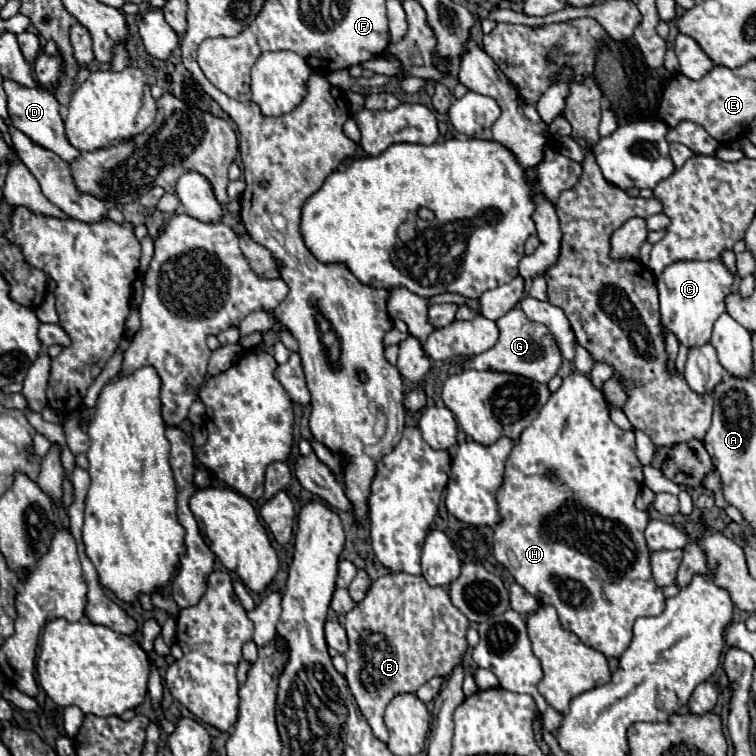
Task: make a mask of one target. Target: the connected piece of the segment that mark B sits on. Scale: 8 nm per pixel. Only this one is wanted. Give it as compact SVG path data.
M406 572L386 574L372 582L366 598L344 616L344 628L348 632L350 642L350 648L344 654L348 662L348 670L344 676L356 698L358 708L366 716L378 740L388 740L388 730L384 726L384 710L396 694L416 692L434 676L450 676L454 666L462 660L462 656L468 650L468 642L464 636L468 624L468 618L452 606L448 590L444 586L430 586L422 576L412 576Z

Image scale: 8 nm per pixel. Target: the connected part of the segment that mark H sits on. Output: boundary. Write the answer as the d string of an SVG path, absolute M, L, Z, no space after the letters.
M572 372L562 380L562 386L550 396L546 406L540 410L538 418L516 440L516 446L514 446L514 450L512 450L508 462L506 462L504 484L500 486L500 490L496 494L498 508L500 508L500 514L502 514L500 524L494 528L494 556L496 556L496 560L504 568L508 568L508 572L516 578L516 582L528 594L532 594L540 604L554 606L558 610L560 622L566 630L574 632L586 646L590 646L598 652L604 652L606 656L616 656L616 658L620 658L624 654L624 650L630 646L634 620L640 618L640 616L658 616L664 610L664 602L666 602L662 588L654 582L652 570L650 570L650 550L648 550L646 540L644 540L644 528L648 524L648 514L640 512L634 506L634 498L636 498L640 484L644 480L642 464L638 462L634 450L636 450L634 432L632 430L620 430L610 420L608 406L606 406L602 392L598 388L594 388L594 384L590 382L588 376L584 376L580 372Z

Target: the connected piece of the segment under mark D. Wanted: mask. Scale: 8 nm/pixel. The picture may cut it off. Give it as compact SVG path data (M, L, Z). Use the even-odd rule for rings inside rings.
M4 80L4 90L8 94L8 112L12 118L12 124L22 130L26 136L30 136L38 146L52 150L66 162L74 162L74 158L80 156L80 150L74 148L66 134L64 134L64 122L60 118L60 104L56 102L54 94L42 90L42 88L24 88L12 80Z

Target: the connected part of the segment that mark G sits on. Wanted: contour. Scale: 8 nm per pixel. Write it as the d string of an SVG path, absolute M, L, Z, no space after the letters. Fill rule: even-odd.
M518 306L512 308L508 314L504 314L502 318L498 318L496 324L498 324L498 330L500 330L498 342L490 350L466 358L462 362L464 370L474 368L474 370L508 372L508 374L518 374L518 376L536 380L540 384L548 384L548 380L558 372L558 368L562 364L558 344L556 344L554 336L548 332L548 328L544 324L528 320L526 314Z

